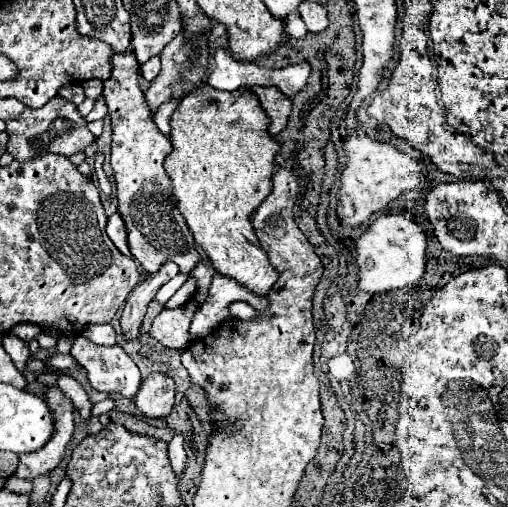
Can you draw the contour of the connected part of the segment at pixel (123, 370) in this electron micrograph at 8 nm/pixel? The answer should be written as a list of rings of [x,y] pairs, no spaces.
[[[76,337],[72,345],[72,357],[86,369],[90,385],[96,391],[108,395],[136,397],[140,389],[140,369],[136,363],[122,351],[122,347],[102,347],[88,363],[88,339]]]

